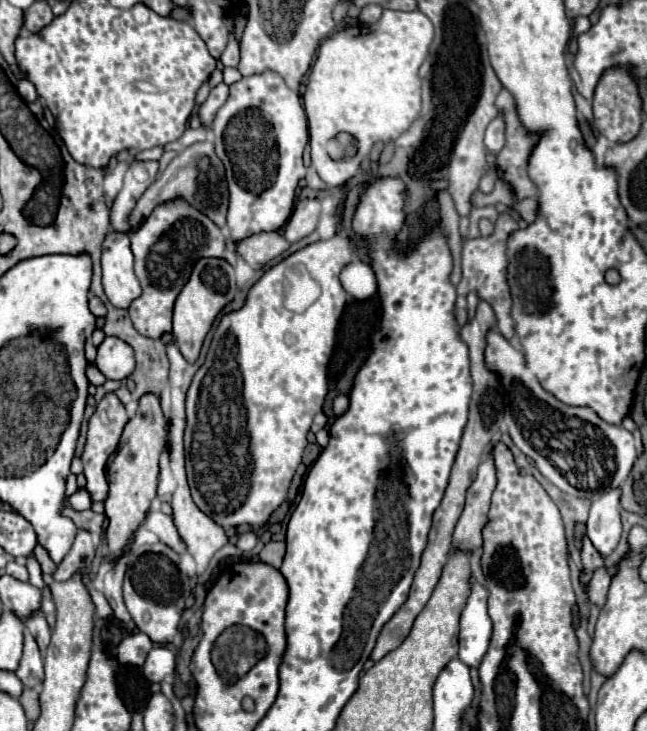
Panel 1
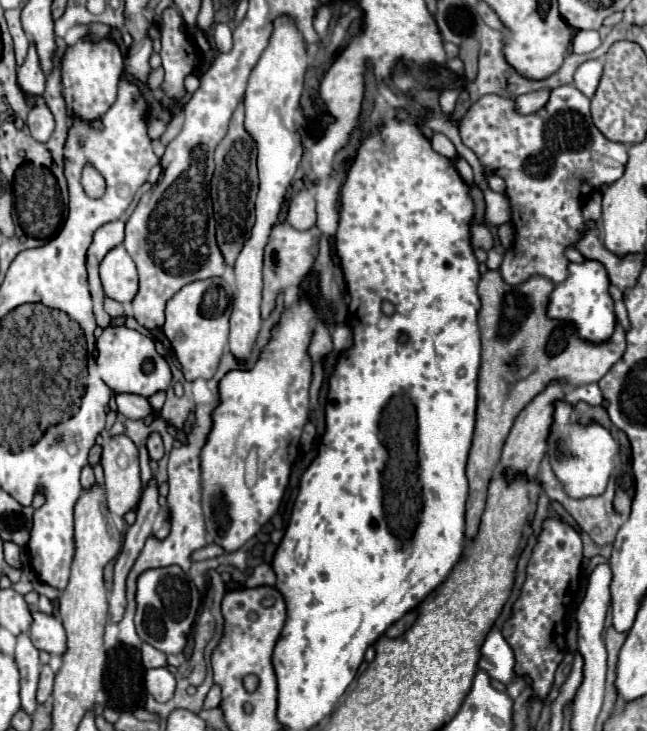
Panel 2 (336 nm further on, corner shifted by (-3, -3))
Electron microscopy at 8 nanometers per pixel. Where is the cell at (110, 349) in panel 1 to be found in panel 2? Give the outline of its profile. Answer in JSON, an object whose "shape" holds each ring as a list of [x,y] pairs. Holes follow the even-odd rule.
{"shape":[[[106,327],[104,333],[96,341],[98,347],[98,375],[114,393],[136,393],[142,397],[150,397],[156,391],[166,391],[172,373],[164,357],[156,353],[154,341],[146,335],[128,329],[128,327]]]}

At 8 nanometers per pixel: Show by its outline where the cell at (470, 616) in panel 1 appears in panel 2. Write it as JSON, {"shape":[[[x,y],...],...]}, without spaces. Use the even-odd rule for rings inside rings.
{"shape":[[[492,627],[482,643],[478,667],[490,673],[492,679],[498,679],[504,685],[508,685],[516,677],[514,675],[514,653],[510,645],[504,641],[498,627]]]}

